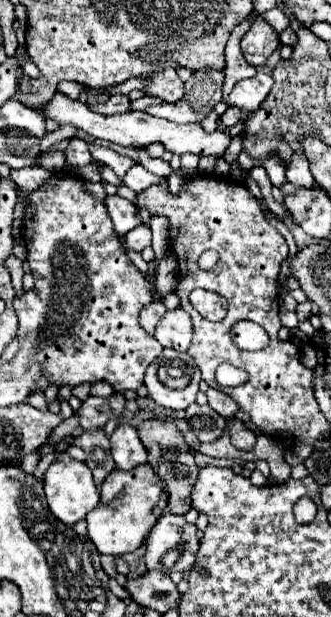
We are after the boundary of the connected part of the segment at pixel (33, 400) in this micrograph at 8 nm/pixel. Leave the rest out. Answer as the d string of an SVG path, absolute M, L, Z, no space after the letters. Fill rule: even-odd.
M35 389L29 397L27 397L27 403L33 405L35 409L41 409L41 411L47 411L47 399L45 399L45 393L41 389Z

